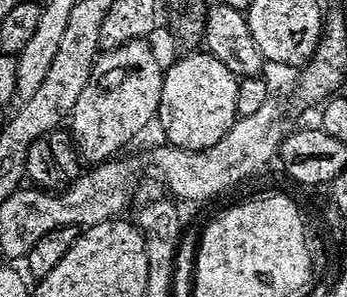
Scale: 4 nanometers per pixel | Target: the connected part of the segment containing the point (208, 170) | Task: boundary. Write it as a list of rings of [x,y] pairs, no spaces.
[[[269,104],[258,108],[245,118],[237,117],[235,124],[214,144],[205,150],[183,150],[177,146],[161,144],[148,162],[152,165],[152,170],[164,181],[164,186],[169,190],[171,197],[176,200],[185,198],[188,202],[200,202],[203,198],[212,198],[215,194],[220,194],[223,190],[231,188],[235,182],[243,180],[247,174],[252,174],[255,170],[260,170],[268,161],[277,157],[280,149],[280,114]]]

